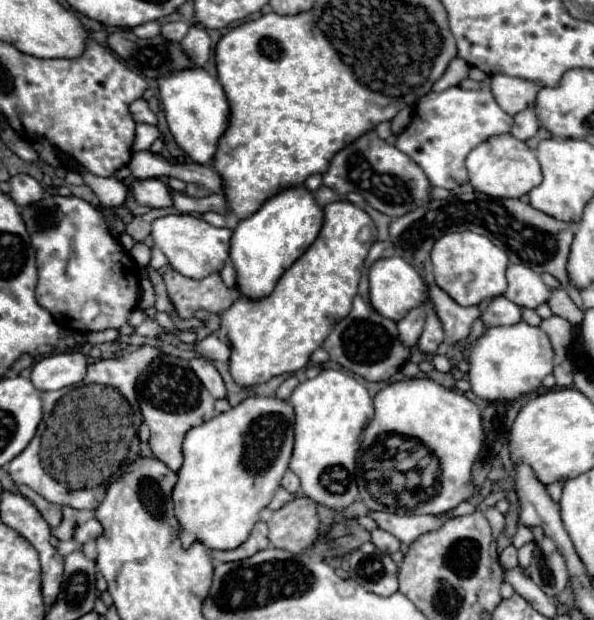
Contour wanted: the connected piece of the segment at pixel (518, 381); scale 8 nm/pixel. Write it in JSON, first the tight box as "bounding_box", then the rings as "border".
{"bounding_box":[461,321,553,403],"border":[[[525,321],[515,325],[487,327],[475,341],[467,341],[461,353],[469,363],[467,377],[473,393],[487,403],[515,403],[521,397],[535,393],[543,379],[553,371],[553,347],[547,333],[541,327],[533,327]]]}

